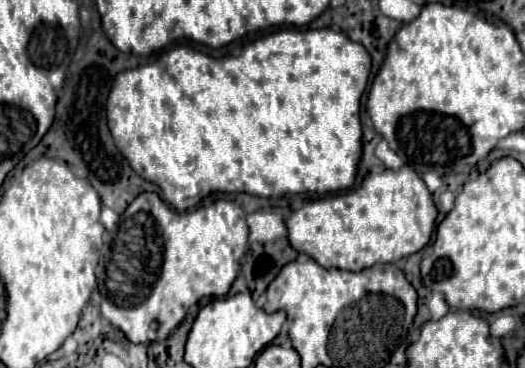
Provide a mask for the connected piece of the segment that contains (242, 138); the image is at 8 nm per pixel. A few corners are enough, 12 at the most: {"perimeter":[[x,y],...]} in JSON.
{"perimeter":[[331,29],[117,73],[109,131],[187,211],[343,191],[371,57]]}

